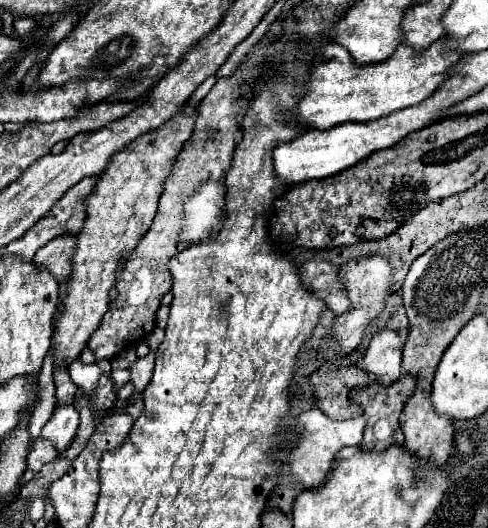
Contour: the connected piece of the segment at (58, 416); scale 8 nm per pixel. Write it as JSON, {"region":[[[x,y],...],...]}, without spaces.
{"region":[[[57,406],[51,420],[43,426],[39,438],[53,442],[55,450],[63,452],[71,444],[77,426],[79,426],[77,410],[73,406]]]}

